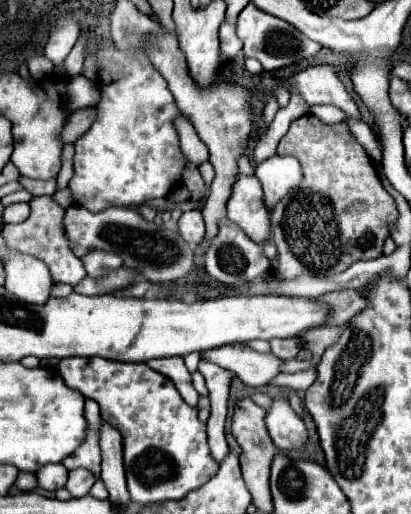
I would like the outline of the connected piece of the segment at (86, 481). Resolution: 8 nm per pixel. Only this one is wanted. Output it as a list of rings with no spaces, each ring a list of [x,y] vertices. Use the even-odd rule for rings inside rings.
[[[75,469],[75,471],[69,471],[69,479],[65,483],[65,489],[73,497],[83,497],[83,495],[89,493],[89,489],[93,487],[93,483],[95,483],[95,477],[89,471]]]

